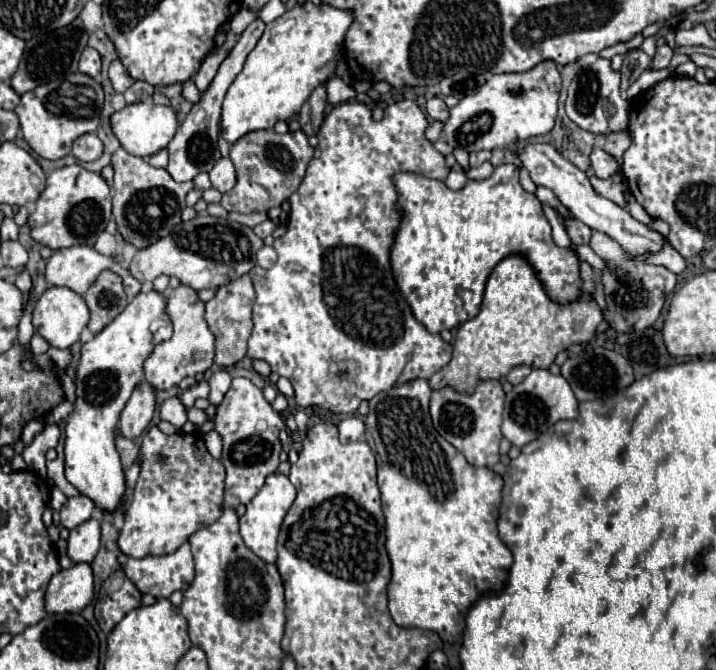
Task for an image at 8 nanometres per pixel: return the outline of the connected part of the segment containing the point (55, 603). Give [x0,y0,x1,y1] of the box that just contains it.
[44,564,94,614]

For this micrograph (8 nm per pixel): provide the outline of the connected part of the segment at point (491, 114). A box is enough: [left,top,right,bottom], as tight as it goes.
[442,60,562,152]

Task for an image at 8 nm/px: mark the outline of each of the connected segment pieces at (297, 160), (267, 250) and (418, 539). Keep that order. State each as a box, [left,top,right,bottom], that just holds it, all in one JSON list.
[[222,130,312,212],[258,246,276,268],[366,380,514,642]]

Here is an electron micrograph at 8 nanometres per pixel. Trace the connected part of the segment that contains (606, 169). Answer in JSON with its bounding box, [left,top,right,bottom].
[590,148,618,178]

